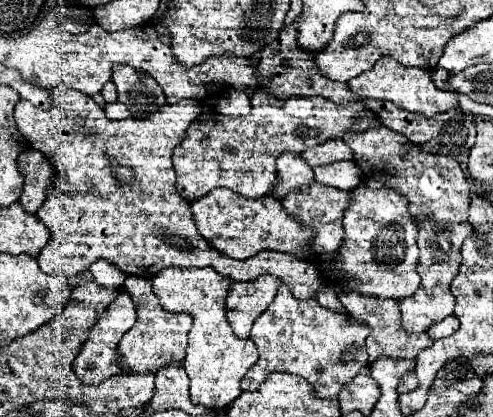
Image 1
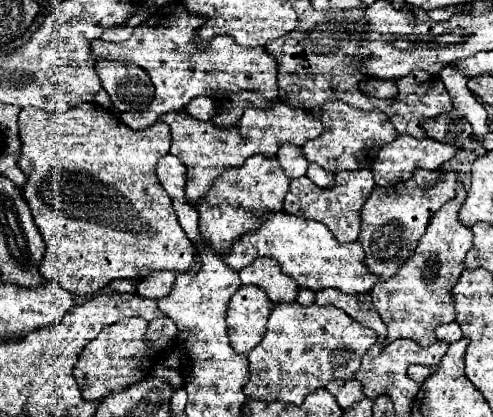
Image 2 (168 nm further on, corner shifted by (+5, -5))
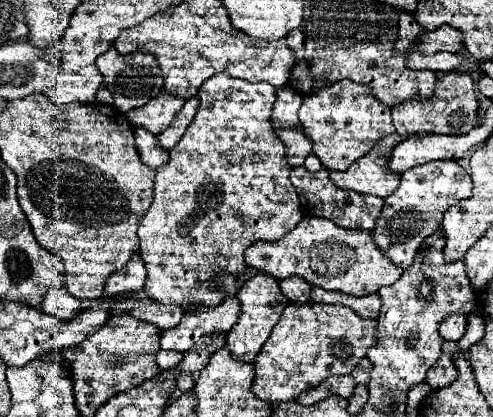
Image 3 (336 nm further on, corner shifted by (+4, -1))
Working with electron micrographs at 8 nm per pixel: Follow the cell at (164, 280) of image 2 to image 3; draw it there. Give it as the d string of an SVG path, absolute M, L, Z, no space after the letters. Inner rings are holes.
M221 72L221 74L205 80L205 84L199 88L197 96L201 100L201 106L199 106L197 114L195 114L193 122L185 130L183 138L179 140L179 144L175 148L171 148L169 164L159 168L159 182L155 182L157 186L153 188L153 204L145 212L143 220L139 222L139 232L137 232L137 236L141 234L141 256L143 256L143 262L145 262L145 268L147 268L147 280L145 280L145 288L143 288L145 294L149 298L153 298L155 302L173 304L173 306L181 306L181 308L185 308L189 304L203 304L203 306L217 306L217 304L221 304L223 296L219 296L219 292L213 286L211 278L217 272L231 272L233 276L239 276L243 272L243 268L247 268L247 264L243 260L243 254L245 254L247 246L251 246L257 240L279 240L285 232L295 228L299 224L299 220L303 218L301 216L301 204L299 204L297 192L295 192L295 188L293 188L293 184L289 180L291 166L285 160L285 146L275 136L275 132L271 128L271 122L269 122L271 108L273 108L275 98L277 98L277 90L271 84L265 84L265 82L251 84L247 80L237 80L237 78L227 76L227 74Z

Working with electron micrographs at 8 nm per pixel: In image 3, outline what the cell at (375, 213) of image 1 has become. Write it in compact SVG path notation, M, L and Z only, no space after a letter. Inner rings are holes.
M435 160L429 164L415 166L401 174L399 188L385 198L383 212L375 224L373 240L385 256L389 256L397 266L407 268L421 242L439 230L443 214L449 206L471 196L471 176L453 160Z

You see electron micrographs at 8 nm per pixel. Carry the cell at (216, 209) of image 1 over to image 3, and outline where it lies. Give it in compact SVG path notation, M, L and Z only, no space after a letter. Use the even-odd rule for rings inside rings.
M317 216L303 218L297 228L289 230L279 242L259 240L257 244L251 244L245 250L245 262L277 280L301 276L311 286L341 290L349 296L367 296L377 292L381 286L391 286L403 272L403 268L397 268L387 256L381 254L381 250L373 244L371 232L345 230L333 220Z

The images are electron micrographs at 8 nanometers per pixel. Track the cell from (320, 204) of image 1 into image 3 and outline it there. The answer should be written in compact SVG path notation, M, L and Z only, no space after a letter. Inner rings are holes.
M303 166L291 170L291 184L299 192L301 200L301 210L305 216L321 216L321 218L331 218L337 226L343 228L359 228L359 230L373 230L375 222L381 214L383 200L377 196L365 196L359 192L349 192L343 188L337 188L333 180L329 178L329 172L323 168L319 172L307 172Z

